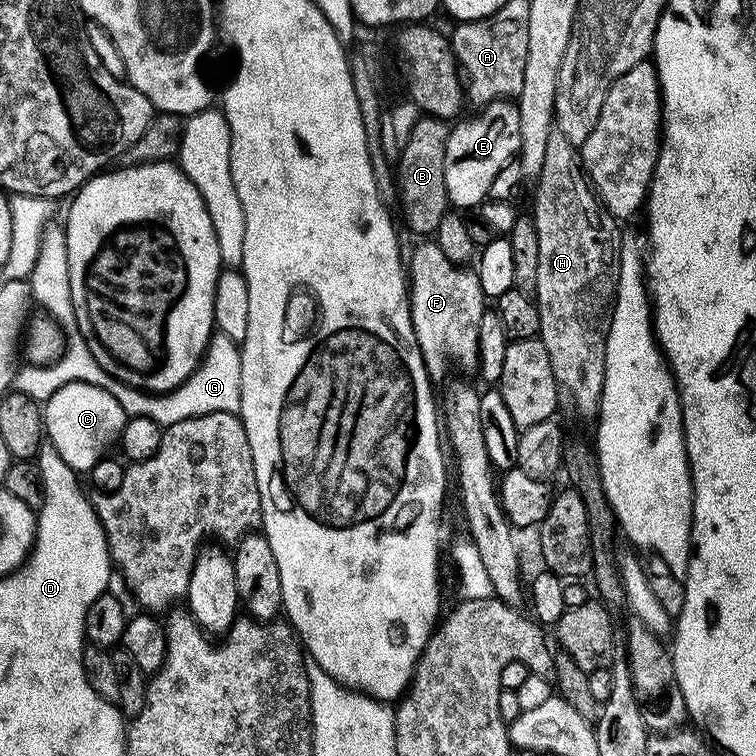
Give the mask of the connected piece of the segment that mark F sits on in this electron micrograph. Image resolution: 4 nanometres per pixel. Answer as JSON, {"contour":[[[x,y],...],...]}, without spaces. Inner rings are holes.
{"contour":[[[420,242],[412,252],[412,264],[410,260],[406,276],[410,281],[412,332],[429,377],[439,382],[448,372],[448,360],[460,368],[475,369],[480,358],[480,323],[486,310],[486,297],[475,271],[446,258],[436,243]]]}

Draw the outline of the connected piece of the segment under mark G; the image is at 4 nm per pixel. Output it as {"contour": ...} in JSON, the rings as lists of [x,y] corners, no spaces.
{"contour":[[[213,335],[208,342],[208,349],[200,365],[190,374],[190,378],[173,392],[153,394],[124,384],[121,380],[109,379],[106,387],[109,394],[122,406],[125,417],[141,416],[150,418],[162,426],[182,422],[186,418],[194,418],[211,412],[240,411],[240,379],[242,378],[242,362],[240,361],[240,344],[229,336]]]}

